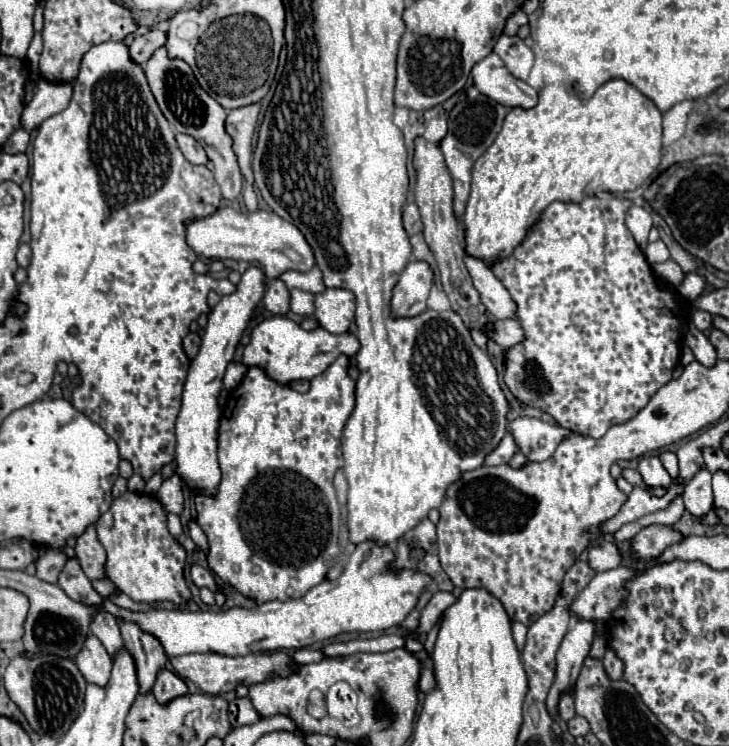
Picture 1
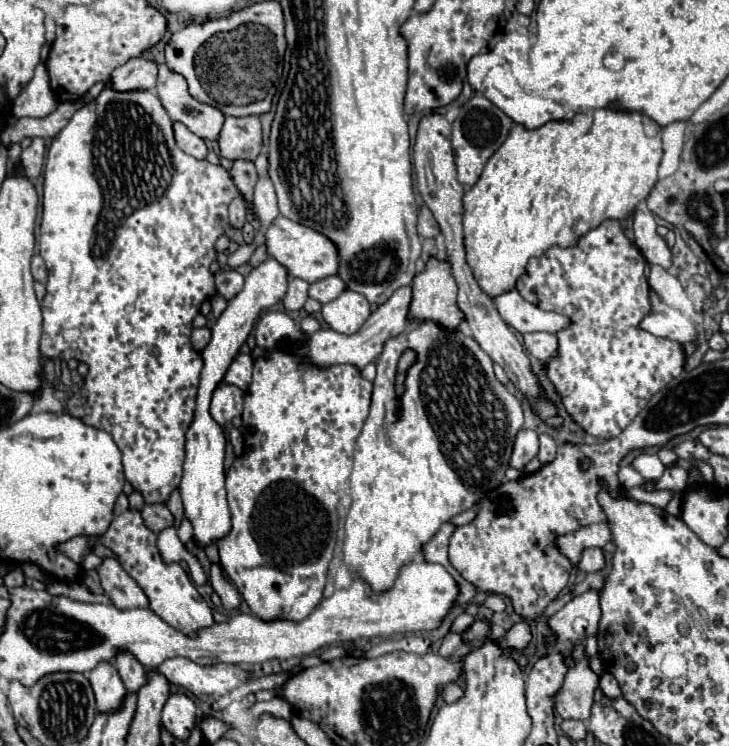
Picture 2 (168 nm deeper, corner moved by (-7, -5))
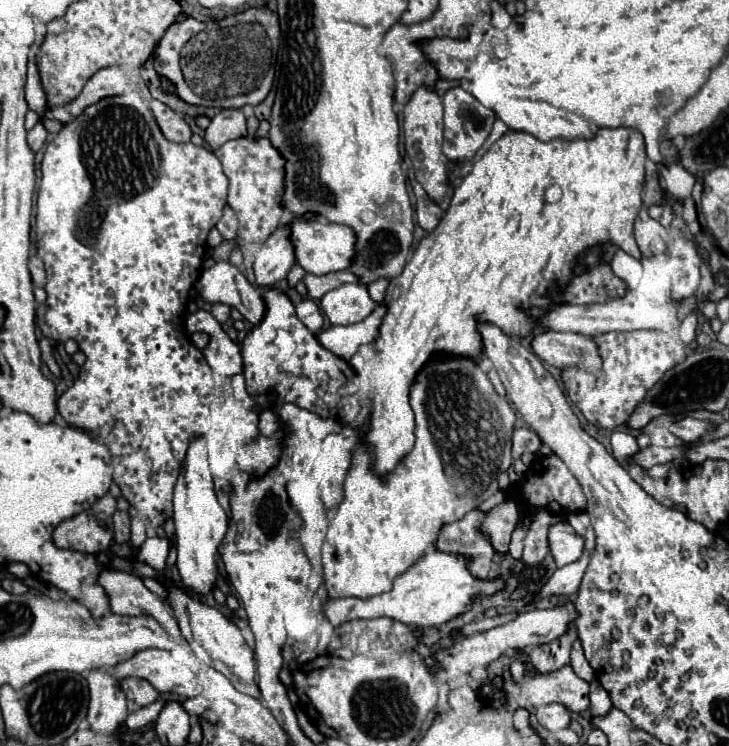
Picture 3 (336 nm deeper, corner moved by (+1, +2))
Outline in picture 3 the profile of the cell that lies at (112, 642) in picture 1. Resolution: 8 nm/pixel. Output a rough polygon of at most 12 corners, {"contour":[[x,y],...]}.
{"contour":[[122,681],[126,697],[138,707],[146,707],[158,699],[148,681]]}

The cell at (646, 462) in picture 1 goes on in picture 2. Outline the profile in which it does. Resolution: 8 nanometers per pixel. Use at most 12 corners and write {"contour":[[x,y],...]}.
{"contour":[[640,454],[632,462],[650,482],[658,482],[664,464],[656,454]]}

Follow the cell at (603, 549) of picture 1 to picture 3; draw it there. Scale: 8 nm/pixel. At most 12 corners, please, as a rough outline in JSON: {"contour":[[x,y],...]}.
{"contour":[[570,523],[552,525],[548,531],[550,553],[556,567],[582,555],[584,539]]}

